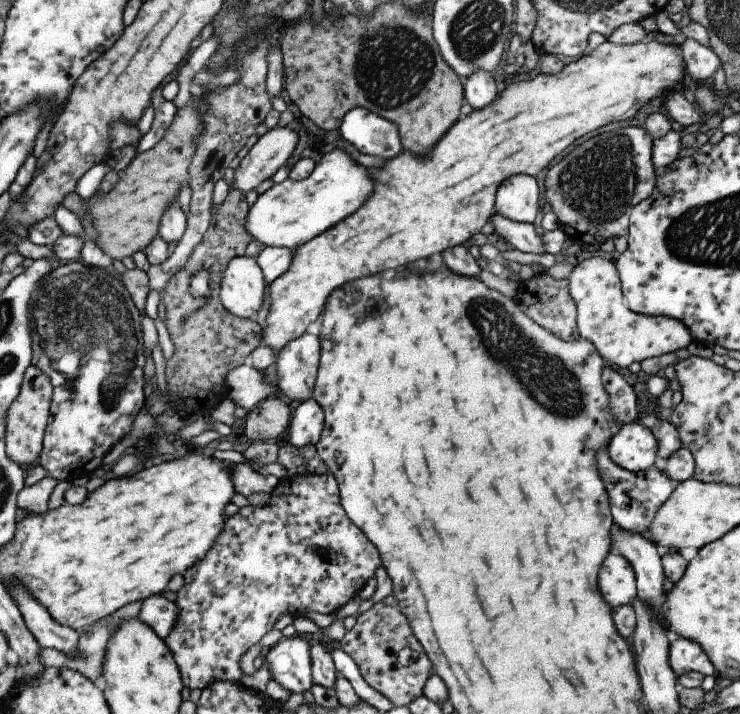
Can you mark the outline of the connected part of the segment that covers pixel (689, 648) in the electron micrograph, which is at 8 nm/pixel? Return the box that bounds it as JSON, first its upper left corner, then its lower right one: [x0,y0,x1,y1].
[669,637,717,677]

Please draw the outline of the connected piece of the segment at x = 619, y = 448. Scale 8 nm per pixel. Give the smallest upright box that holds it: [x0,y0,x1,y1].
[606,422,657,473]

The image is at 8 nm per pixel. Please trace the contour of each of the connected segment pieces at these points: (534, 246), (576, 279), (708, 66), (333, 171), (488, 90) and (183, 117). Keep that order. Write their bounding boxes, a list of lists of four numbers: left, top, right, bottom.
[[491,212,545,254],[568,256,694,368],[679,38,721,84],[245,149,372,250],[463,69,498,108],[62,99,203,265]]

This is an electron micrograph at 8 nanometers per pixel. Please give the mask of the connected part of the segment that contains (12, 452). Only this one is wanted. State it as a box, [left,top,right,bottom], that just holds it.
[5,365,53,469]

